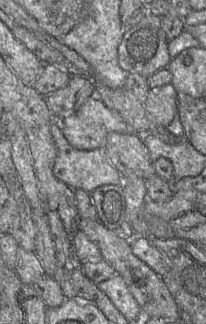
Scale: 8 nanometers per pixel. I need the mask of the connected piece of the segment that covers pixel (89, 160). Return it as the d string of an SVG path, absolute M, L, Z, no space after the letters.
M58 121L50 124L50 133L57 148L53 173L58 180L74 190L82 189L89 193L103 185L121 185L124 182L124 178L109 161L104 148L79 150L72 147L64 137Z

